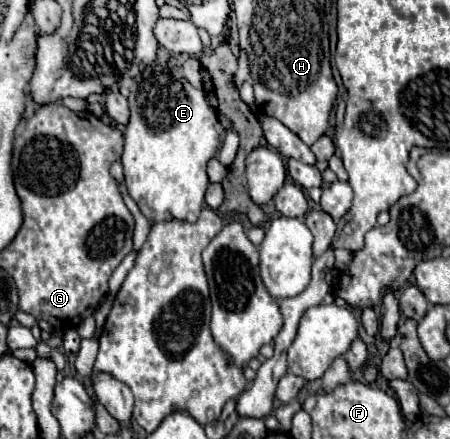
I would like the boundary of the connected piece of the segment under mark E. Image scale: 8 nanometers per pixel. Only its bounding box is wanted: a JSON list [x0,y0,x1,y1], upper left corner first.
[122,63,220,221]

